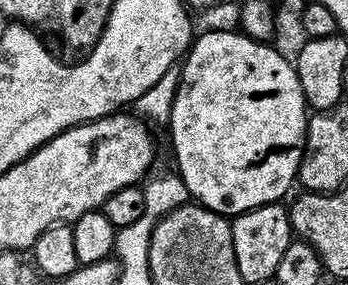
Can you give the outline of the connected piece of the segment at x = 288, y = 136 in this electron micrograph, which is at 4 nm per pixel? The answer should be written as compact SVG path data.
M209 30L206 34L198 33L194 37L188 53L184 55L183 61L180 63L181 75L178 78L178 88L175 92L174 103L171 104L171 112L167 123L169 138L173 141L173 154L177 157L175 170L180 175L183 184L188 188L190 199L206 206L209 210L214 210L226 216L236 216L272 202L280 203L282 201L281 197L292 186L295 186L299 164L305 151L305 123L307 121L307 107L303 96L303 88L299 84L299 76L294 63L290 59L288 62L279 51L272 50L269 44L264 41L250 38L248 34L234 30Z

